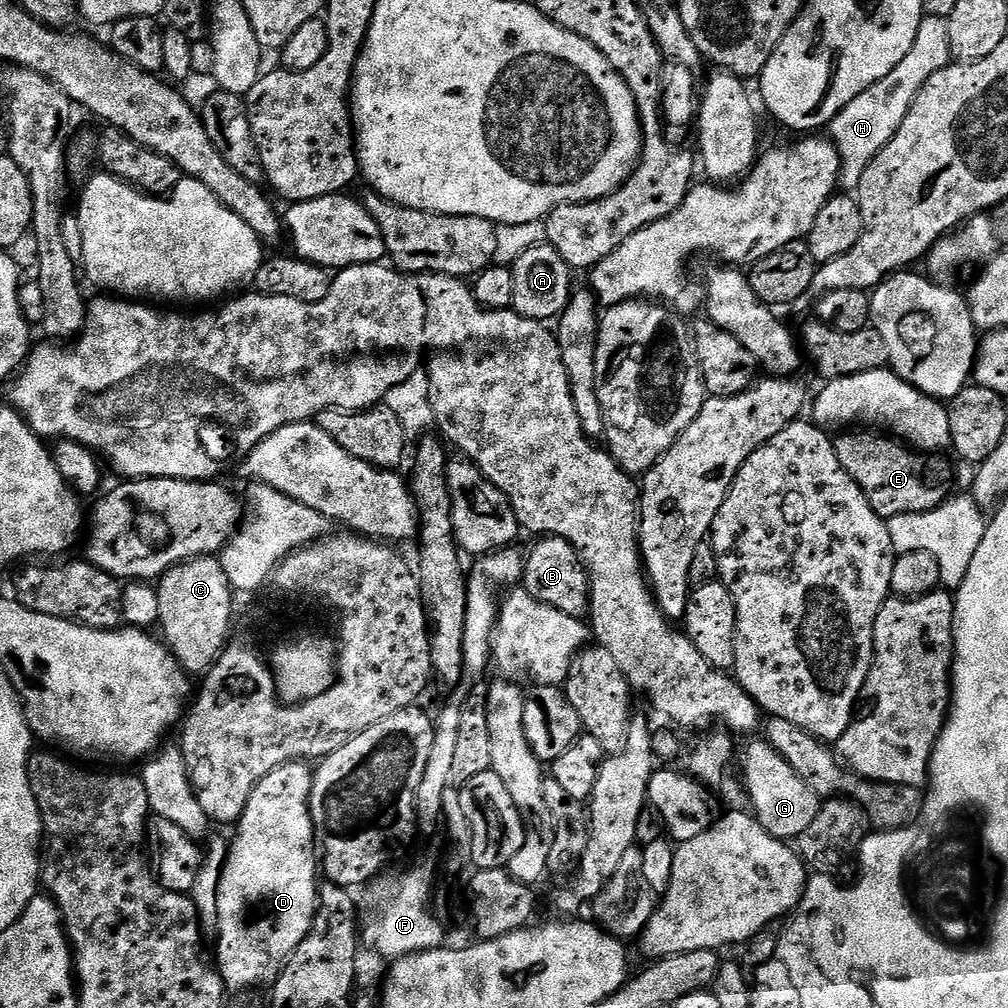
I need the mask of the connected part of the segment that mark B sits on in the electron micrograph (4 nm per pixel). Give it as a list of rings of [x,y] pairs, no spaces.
[[[546,536],[535,542],[524,557],[523,591],[546,606],[554,606],[554,610],[562,610],[562,614],[584,620],[588,616],[588,571],[580,563],[576,547],[557,536]]]

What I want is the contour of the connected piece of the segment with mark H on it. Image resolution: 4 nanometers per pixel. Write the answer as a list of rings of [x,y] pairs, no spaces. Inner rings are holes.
[[[925,15],[924,20],[918,26],[918,38],[914,38],[914,46],[910,46],[910,54],[906,54],[906,58],[902,58],[902,62],[898,62],[898,66],[894,66],[894,70],[886,74],[886,78],[874,82],[870,90],[862,90],[862,94],[858,94],[854,102],[850,102],[834,117],[830,125],[830,131],[832,131],[830,139],[840,154],[840,184],[848,187],[845,189],[859,189],[862,174],[866,174],[866,166],[870,166],[870,162],[874,162],[876,155],[888,145],[890,138],[898,134],[898,126],[902,126],[906,114],[910,114],[910,106],[918,90],[922,90],[922,86],[926,86],[926,82],[930,82],[930,78],[938,74],[938,70],[953,63],[953,60],[950,26],[947,19],[942,16]]]

